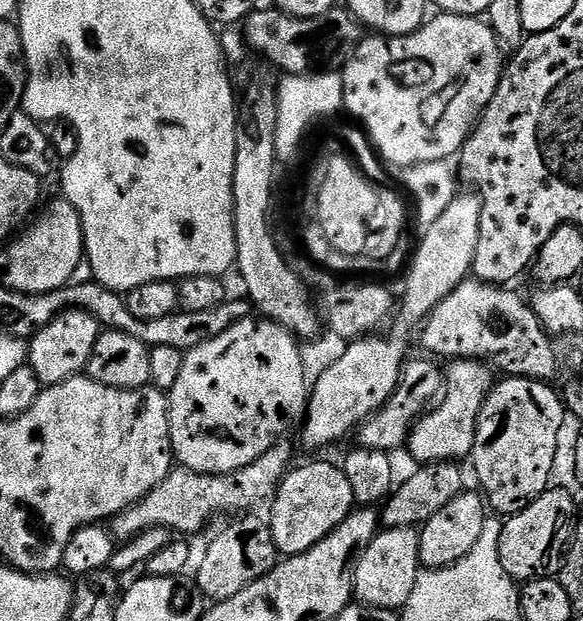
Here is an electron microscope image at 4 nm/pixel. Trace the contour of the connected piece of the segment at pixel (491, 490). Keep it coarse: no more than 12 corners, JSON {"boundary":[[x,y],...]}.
{"boundary":[[505,377],[471,462],[498,516],[550,490],[567,420],[550,384]]}

